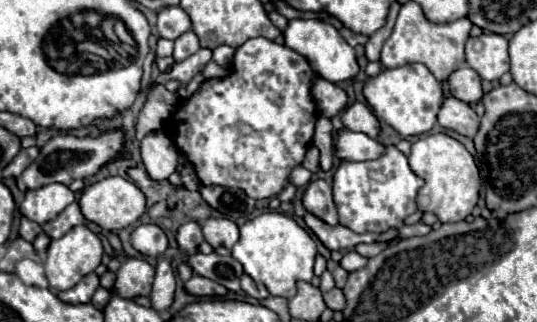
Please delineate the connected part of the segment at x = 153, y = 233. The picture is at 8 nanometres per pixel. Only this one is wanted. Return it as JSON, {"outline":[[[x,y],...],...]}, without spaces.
{"outline":[[[139,225],[131,233],[131,245],[145,257],[157,257],[165,253],[167,237],[157,225]]]}

